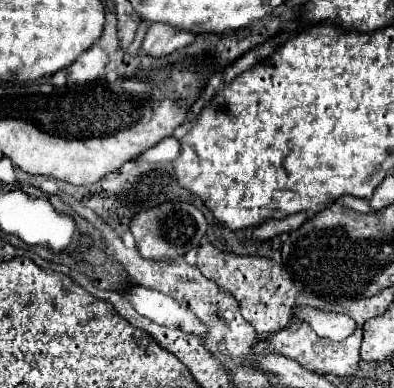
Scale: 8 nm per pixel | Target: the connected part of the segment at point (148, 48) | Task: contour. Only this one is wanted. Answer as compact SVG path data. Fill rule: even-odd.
M151 25L141 43L141 55L161 59L193 43L193 39L191 33L179 33L179 29L167 29L167 25Z

